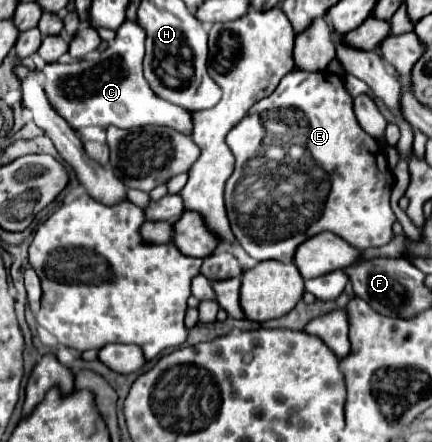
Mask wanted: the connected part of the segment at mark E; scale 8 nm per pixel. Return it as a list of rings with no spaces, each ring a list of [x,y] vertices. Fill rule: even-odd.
[[[290,71],[288,75],[284,75],[270,97],[252,105],[246,117],[236,127],[232,127],[226,143],[236,157],[234,173],[226,183],[228,219],[232,227],[240,227],[240,245],[258,263],[270,259],[290,263],[296,247],[308,239],[308,223],[310,237],[322,231],[332,231],[334,235],[348,241],[352,247],[358,247],[358,251],[364,251],[368,247],[382,247],[394,237],[392,223],[396,221],[396,215],[390,207],[394,177],[388,171],[388,161],[380,143],[360,129],[352,111],[352,97],[346,91],[344,79],[340,75],[332,71]],[[264,121],[270,123],[268,129],[276,125],[278,133],[268,133],[268,129],[264,129]],[[266,143],[272,143],[272,161],[264,153]]]

